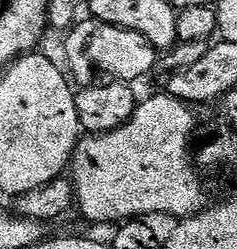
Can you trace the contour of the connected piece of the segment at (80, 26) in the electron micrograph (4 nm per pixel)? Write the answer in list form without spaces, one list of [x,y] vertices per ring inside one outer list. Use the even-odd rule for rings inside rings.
[[[82,19],[68,30],[65,37],[65,60],[69,63],[67,72],[81,86],[92,85],[96,72],[106,72],[109,75],[106,77],[117,82],[134,82],[140,76],[147,75],[152,68],[156,69],[159,64],[158,49],[153,48],[151,42],[143,38],[143,34],[135,34],[126,28],[116,28],[101,20]]]

